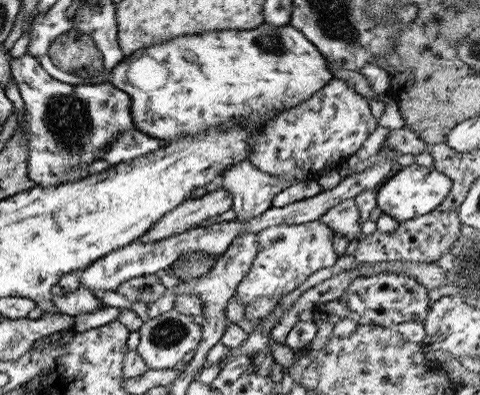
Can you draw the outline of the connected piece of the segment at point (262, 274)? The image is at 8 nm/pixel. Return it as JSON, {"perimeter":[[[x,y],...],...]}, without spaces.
{"perimeter":[[[320,219],[307,223],[272,225],[256,235],[259,243],[256,259],[235,290],[238,300],[247,305],[267,296],[280,300],[317,270],[337,265],[340,258],[334,252],[332,242],[336,236],[335,230]]]}

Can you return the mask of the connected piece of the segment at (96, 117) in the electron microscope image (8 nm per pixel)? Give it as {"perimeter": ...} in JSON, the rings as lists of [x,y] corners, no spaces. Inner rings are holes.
{"perimeter":[[[28,53],[12,58],[10,66],[24,101],[25,126],[18,128],[28,142],[27,175],[35,185],[62,186],[92,176],[88,166],[102,159],[108,144],[126,130],[138,130],[130,113],[130,97],[109,82],[94,85],[60,82]]]}

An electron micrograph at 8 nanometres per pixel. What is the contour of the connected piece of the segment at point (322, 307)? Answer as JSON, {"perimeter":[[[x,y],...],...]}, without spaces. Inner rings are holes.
{"perimeter":[[[378,273],[356,277],[344,293],[335,300],[319,304],[313,310],[313,320],[328,320],[332,324],[350,318],[358,325],[369,324],[398,328],[402,322],[424,322],[428,314],[428,290],[416,278],[406,273]]]}

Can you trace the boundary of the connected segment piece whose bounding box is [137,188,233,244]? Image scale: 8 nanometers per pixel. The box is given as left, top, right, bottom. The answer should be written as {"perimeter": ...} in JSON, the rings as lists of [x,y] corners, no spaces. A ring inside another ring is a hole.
{"perimeter":[[[219,188],[207,193],[201,198],[190,198],[171,210],[158,223],[138,238],[138,244],[154,244],[170,236],[189,231],[198,227],[200,222],[206,222],[214,216],[220,216],[233,208],[233,198],[228,190]]]}

